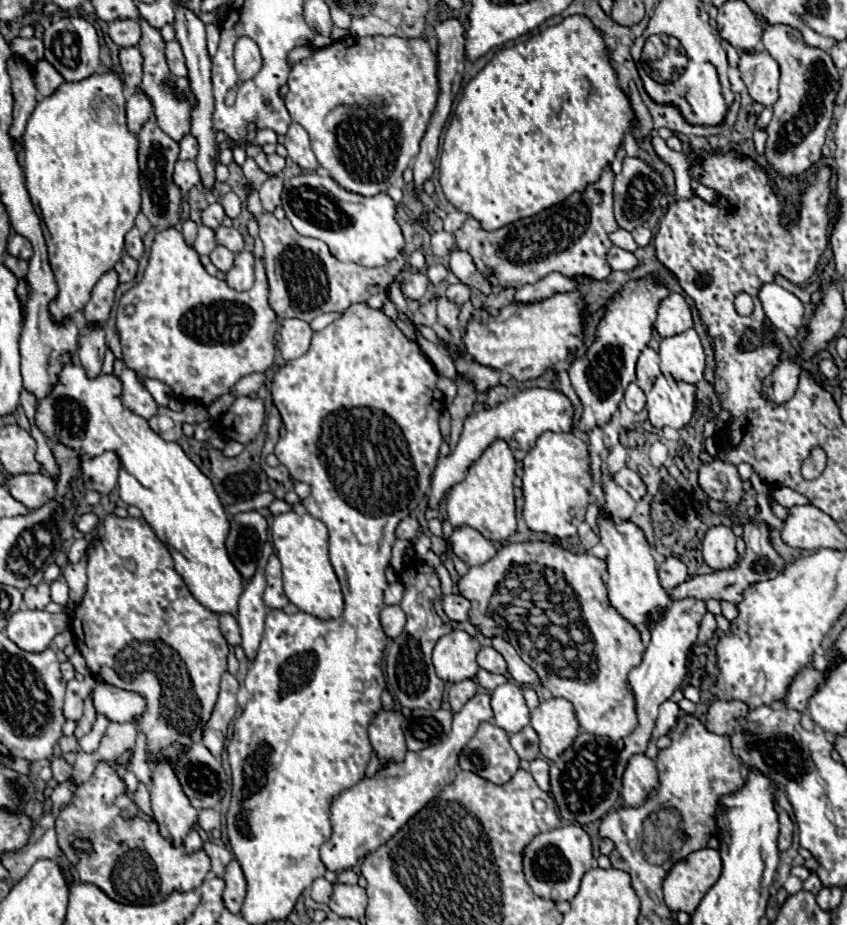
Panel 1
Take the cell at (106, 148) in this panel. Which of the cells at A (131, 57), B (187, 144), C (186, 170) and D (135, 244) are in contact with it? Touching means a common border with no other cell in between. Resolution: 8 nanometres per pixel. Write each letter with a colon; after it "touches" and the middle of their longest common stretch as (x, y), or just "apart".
A: touches (122, 79)
B: apart
C: apart
D: touches (125, 236)

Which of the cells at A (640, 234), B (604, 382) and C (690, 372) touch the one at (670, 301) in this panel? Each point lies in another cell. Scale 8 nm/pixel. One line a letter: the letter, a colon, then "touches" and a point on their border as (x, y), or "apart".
A: apart
B: touches (657, 309)
C: touches (677, 334)

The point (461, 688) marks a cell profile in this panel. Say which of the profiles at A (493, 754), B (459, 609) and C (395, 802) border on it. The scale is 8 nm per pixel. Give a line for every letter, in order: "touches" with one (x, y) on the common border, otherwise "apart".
A: apart
B: apart
C: touches (465, 702)

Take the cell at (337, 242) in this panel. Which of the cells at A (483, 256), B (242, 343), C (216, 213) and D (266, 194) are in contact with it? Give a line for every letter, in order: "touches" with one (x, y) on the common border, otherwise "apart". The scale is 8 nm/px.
A: apart
B: apart
C: apart
D: touches (281, 191)

